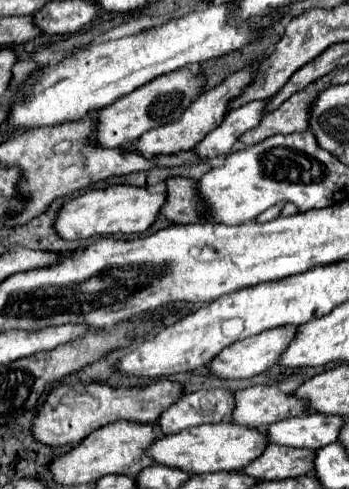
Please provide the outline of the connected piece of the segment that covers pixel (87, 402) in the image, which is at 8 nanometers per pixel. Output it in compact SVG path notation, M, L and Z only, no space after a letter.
M169 379L155 381L143 389L139 389L139 387L111 389L107 385L97 385L97 383L59 385L57 389L53 389L49 393L37 419L33 421L33 435L37 441L41 441L45 445L59 447L59 445L67 445L67 443L79 443L91 431L101 429L119 419L133 421L133 423L155 423L157 417L161 415L161 411L165 411L165 407L175 403L179 399L179 395L181 395L181 387Z

